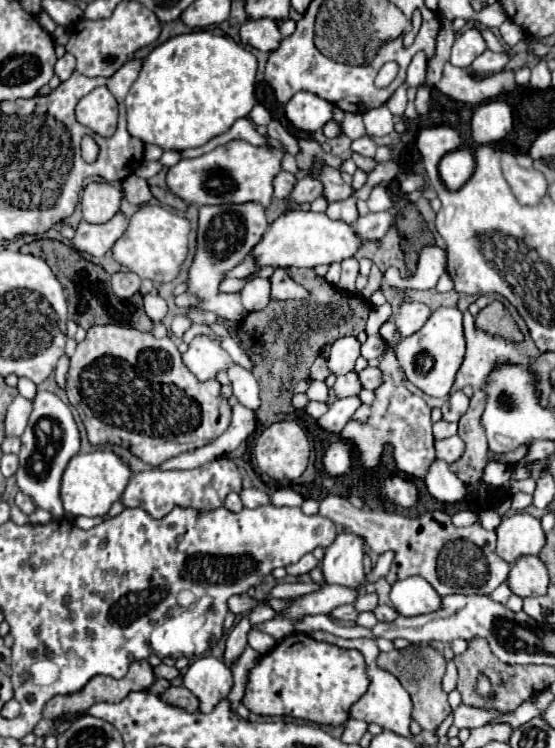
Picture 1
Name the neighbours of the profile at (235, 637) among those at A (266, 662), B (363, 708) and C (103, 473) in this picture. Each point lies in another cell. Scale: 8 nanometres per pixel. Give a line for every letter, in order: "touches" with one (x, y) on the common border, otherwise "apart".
A: apart
B: apart
C: apart

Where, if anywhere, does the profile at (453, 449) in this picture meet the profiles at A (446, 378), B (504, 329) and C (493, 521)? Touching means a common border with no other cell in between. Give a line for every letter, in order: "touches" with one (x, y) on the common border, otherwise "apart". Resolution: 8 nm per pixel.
A: apart
B: apart
C: apart

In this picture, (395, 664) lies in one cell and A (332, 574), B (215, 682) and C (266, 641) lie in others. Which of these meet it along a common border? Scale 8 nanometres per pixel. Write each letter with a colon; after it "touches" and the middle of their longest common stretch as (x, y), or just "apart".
A: apart
B: apart
C: apart

